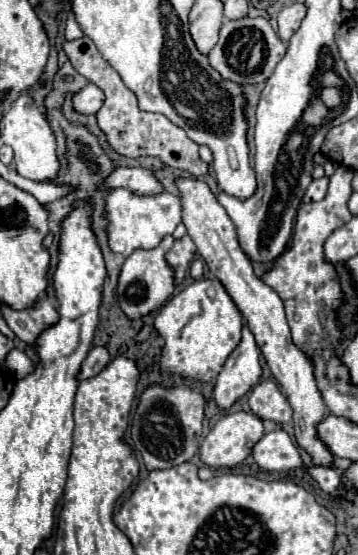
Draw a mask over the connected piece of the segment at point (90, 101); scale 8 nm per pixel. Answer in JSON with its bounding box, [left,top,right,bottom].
[74,83,104,113]

